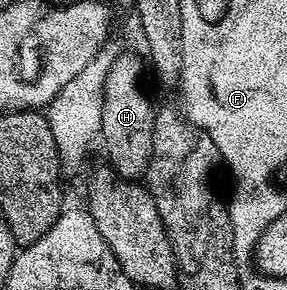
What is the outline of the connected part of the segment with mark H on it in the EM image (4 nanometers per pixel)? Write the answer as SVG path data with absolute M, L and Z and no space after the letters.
M124 52L117 53L114 64L110 68L110 72L108 73L108 76L106 78L106 88L104 89L104 103L102 104L102 128L100 129L102 142L105 142L104 150L106 153L108 153L109 159L107 158L107 161L110 163L112 169L115 170L121 178L130 178L133 180L143 179L148 173L148 165L150 164L150 160L152 159L152 133L154 132L154 128L157 124L156 110L154 109L154 105L152 106L151 100L148 99L147 92L144 91L144 66L146 70L146 62L143 57L141 58L142 59L140 59L136 54L124 54Z

